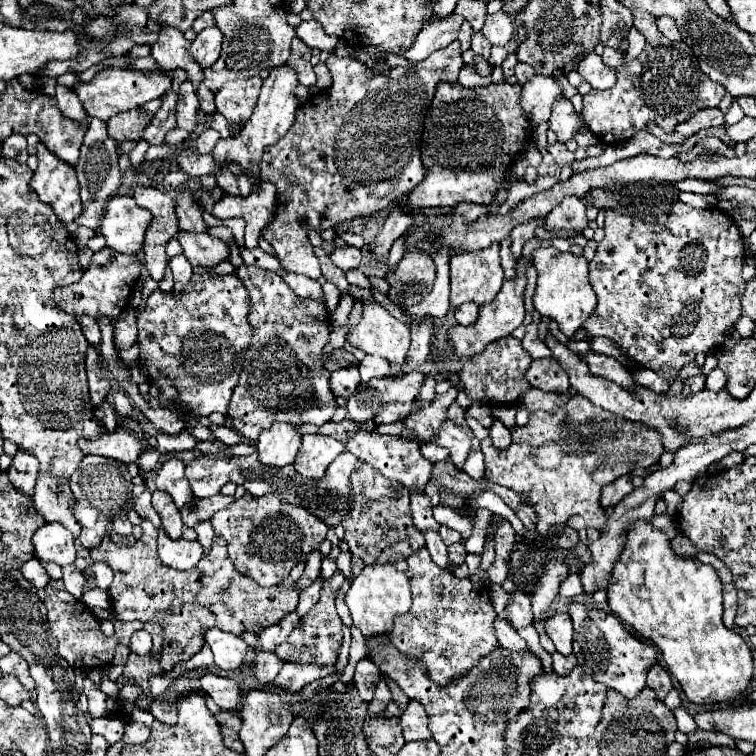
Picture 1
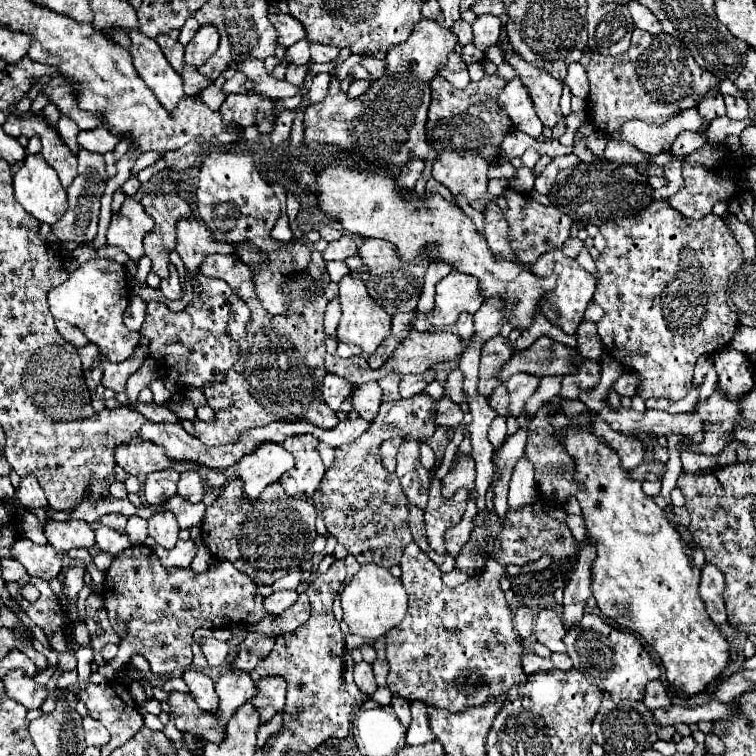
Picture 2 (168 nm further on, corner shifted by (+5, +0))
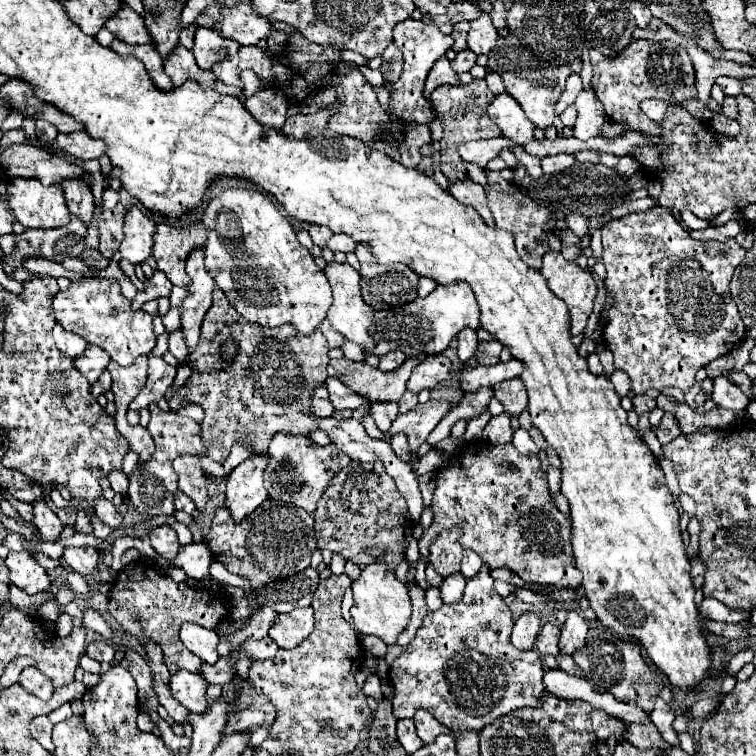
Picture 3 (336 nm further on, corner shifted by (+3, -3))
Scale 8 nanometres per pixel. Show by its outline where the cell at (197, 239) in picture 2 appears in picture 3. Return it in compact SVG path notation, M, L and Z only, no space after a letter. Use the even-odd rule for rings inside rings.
M195 248L187 256L185 270L191 278L191 286L189 286L187 298L181 304L181 328L183 328L183 338L187 342L187 348L189 352L193 352L199 342L201 322L211 306L211 294L215 288L215 280L209 276L205 268L205 256L201 248Z

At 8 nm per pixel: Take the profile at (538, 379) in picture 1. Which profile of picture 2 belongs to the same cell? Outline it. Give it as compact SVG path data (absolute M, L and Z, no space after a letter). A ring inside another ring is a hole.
M515 373L507 383L509 391L509 415L517 417L521 413L521 407L527 403L527 399L537 391L539 379L527 373Z

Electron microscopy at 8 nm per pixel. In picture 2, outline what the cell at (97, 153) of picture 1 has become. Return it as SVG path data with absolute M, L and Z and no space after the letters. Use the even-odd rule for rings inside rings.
M79 149L79 175L75 177L75 181L71 183L71 187L67 189L67 199L69 199L69 209L63 215L61 221L57 221L51 231L55 235L57 241L61 243L91 243L97 237L97 223L99 223L99 199L105 191L105 183L107 183L107 171L105 171L105 161L103 155L99 153L89 153L85 149Z

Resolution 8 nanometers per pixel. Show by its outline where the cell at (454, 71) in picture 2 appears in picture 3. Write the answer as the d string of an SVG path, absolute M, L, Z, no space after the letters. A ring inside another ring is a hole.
M441 56L435 62L435 68L431 68L431 72L427 76L427 82L425 82L425 96L429 96L433 92L433 88L437 88L441 84L459 84L459 78L453 72L447 56Z

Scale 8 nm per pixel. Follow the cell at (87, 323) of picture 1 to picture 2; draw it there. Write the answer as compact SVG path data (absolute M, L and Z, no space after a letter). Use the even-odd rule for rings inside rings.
M55 321L55 327L57 327L57 331L61 331L61 337L65 337L65 341L69 341L77 349L89 343L85 339L85 335L81 333L81 329L77 329L77 327L73 327L73 325L65 323L65 321Z

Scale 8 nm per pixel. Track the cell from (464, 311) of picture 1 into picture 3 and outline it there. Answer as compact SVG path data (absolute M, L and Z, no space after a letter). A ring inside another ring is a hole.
M463 328L463 332L457 334L457 354L459 354L459 358L461 360L471 358L475 354L475 350L477 350L477 344L479 344L477 332L469 330L469 328L467 330Z

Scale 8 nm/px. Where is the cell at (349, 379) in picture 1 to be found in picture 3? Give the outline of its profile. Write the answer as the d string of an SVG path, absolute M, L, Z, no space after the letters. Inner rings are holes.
M319 386L317 392L313 392L313 404L311 404L311 412L315 416L331 416L335 412L335 406L331 404L329 400L329 392L327 392L327 386Z

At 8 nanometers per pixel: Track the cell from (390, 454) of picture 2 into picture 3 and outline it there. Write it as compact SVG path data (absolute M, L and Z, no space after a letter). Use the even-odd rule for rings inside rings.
M397 434L391 438L391 446L395 450L395 456L403 462L409 460L409 444L407 444L407 438L403 434Z

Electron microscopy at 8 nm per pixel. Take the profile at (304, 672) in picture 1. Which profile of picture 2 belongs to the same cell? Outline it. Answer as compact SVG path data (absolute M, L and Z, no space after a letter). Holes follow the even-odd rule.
M263 677L255 685L257 685L257 695L251 701L253 707L259 711L261 723L267 723L275 713L283 711L287 683L283 681L283 677Z

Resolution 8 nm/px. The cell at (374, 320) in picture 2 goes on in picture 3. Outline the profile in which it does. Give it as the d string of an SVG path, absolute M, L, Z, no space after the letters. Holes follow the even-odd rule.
M337 262L329 264L325 274L327 274L329 284L333 288L333 304L327 312L327 318L333 326L333 330L339 332L341 336L345 336L347 340L359 344L365 352L373 352L375 340L369 334L369 326L375 320L375 310L369 304L365 304L361 298L361 274L355 268L351 268L347 262L345 264L337 264Z

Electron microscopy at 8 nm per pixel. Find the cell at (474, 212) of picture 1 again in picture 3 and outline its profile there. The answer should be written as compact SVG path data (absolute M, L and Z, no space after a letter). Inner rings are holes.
M393 350L393 352L387 352L385 356L379 358L379 370L395 370L399 368L399 364L403 364L407 360L407 356L401 352L401 350Z

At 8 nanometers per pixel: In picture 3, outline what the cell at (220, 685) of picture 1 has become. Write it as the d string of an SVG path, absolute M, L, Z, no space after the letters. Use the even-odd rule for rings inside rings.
M181 670L171 676L173 696L193 714L203 714L207 710L207 680L201 674Z

